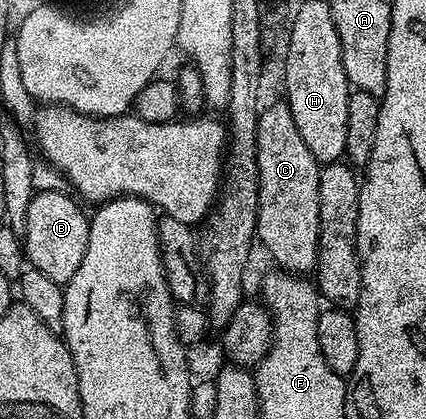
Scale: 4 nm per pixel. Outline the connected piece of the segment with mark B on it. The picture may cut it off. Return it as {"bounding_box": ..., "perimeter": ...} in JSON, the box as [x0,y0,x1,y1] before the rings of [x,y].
{"bounding_box":[24,190,90,284],"perimeter":[[[65,190],[40,191],[31,199],[27,211],[27,231],[24,238],[24,254],[29,266],[40,269],[52,281],[67,284],[84,261],[84,249],[88,249],[90,220],[82,212],[77,198],[69,199]]]}

